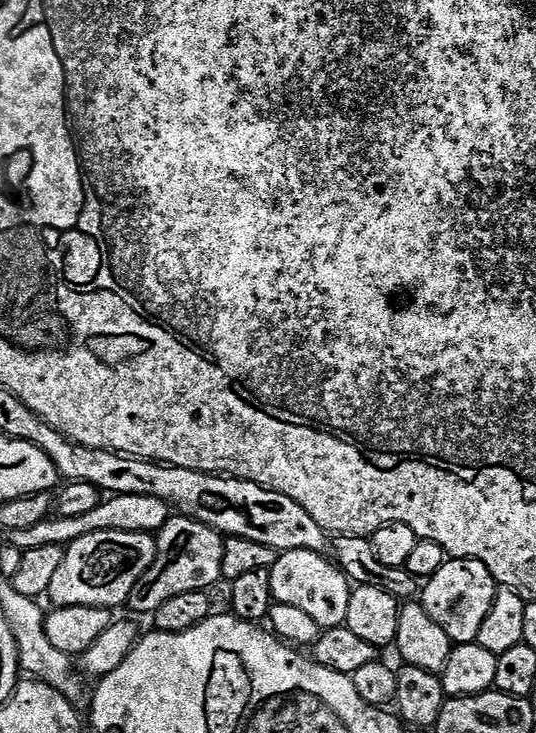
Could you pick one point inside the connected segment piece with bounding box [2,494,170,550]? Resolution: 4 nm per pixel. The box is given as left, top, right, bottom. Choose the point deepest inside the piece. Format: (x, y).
(129, 512)

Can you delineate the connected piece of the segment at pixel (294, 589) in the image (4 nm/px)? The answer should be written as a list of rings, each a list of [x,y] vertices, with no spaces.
[[[290,550],[279,553],[270,569],[270,590],[275,603],[294,606],[308,617],[314,618],[322,630],[339,628],[344,624],[350,606],[353,585],[335,563],[323,560],[319,552]]]

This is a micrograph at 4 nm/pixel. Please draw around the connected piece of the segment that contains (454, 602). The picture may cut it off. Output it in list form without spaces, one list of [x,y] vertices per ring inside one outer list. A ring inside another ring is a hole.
[[[445,559],[433,576],[427,577],[422,588],[422,603],[426,614],[446,630],[453,645],[471,644],[478,638],[478,630],[482,630],[482,622],[486,622],[486,614],[490,614],[490,606],[496,597],[498,587],[496,579],[477,560]]]

